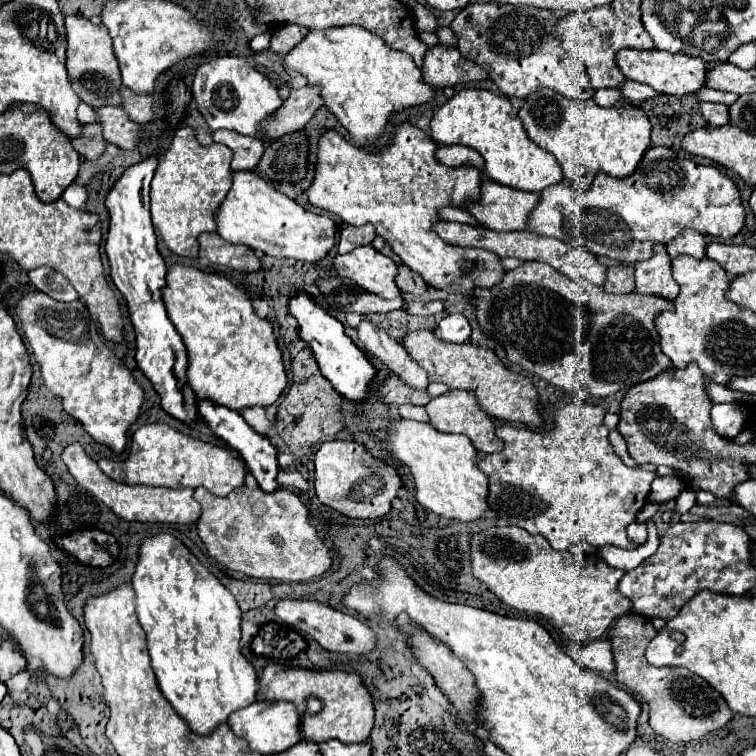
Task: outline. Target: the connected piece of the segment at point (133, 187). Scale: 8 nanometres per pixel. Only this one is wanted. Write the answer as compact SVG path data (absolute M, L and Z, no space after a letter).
M150 157L138 165L126 169L120 181L114 185L110 195L106 197L106 207L110 211L110 229L106 241L106 253L112 267L112 281L118 291L124 295L132 325L136 329L136 361L140 371L150 379L156 393L162 399L162 409L182 421L184 425L192 425L200 421L196 395L186 385L186 347L178 337L172 321L166 315L166 307L162 301L162 285L166 277L164 261L156 249L156 235L150 221L150 181L156 171L156 157Z

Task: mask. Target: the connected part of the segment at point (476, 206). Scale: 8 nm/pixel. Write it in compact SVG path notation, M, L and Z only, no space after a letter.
M486 179L482 183L482 199L466 205L466 211L494 231L526 231L528 217L538 201L538 193L506 189L504 185Z

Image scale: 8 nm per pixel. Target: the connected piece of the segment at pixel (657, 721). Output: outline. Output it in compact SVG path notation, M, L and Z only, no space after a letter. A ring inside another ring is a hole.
M628 613L614 625L612 651L616 661L616 681L628 691L636 693L650 705L650 727L672 743L690 743L702 739L706 733L722 729L732 717L732 709L724 697L710 687L702 677L682 667L654 667L646 661L644 651L656 637L652 619Z

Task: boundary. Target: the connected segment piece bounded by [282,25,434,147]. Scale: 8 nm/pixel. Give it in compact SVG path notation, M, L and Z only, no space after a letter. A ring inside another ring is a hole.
M358 25L308 31L306 39L282 59L282 65L302 73L310 85L320 85L326 107L360 147L372 145L384 133L394 111L424 105L434 95L434 87L422 81L408 53L386 47L378 35Z

